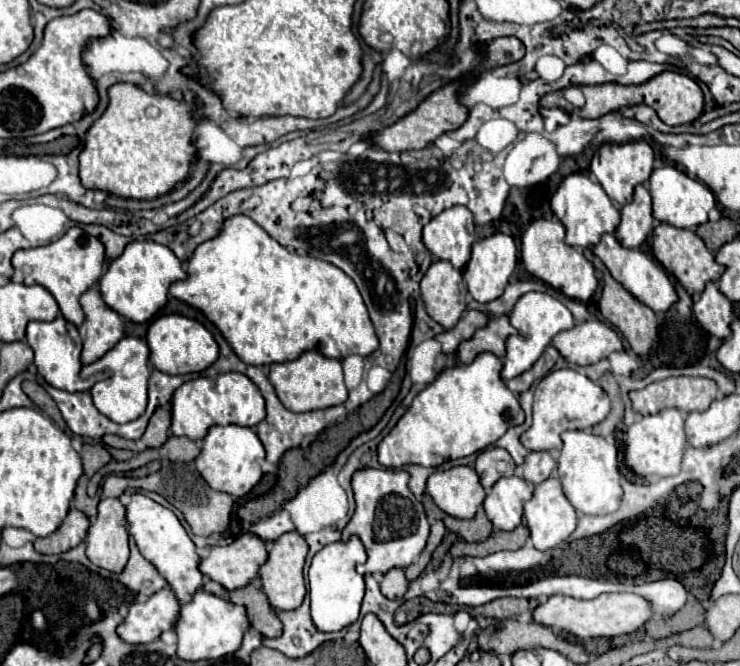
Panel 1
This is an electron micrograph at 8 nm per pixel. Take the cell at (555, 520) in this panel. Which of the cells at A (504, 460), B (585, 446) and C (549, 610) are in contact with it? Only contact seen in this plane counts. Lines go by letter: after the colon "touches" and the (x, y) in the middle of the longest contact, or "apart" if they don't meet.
A: apart
B: touches (563, 492)
C: apart

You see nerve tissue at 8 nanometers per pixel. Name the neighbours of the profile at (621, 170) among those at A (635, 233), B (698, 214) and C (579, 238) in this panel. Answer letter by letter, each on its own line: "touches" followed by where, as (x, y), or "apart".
A: touches (633, 193)
B: touches (649, 175)
C: touches (604, 191)

